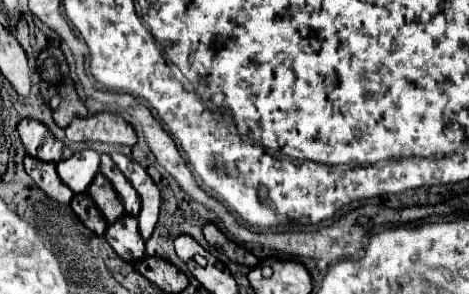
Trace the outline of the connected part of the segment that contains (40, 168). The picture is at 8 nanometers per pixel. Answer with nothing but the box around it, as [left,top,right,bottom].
[24,157,74,203]

